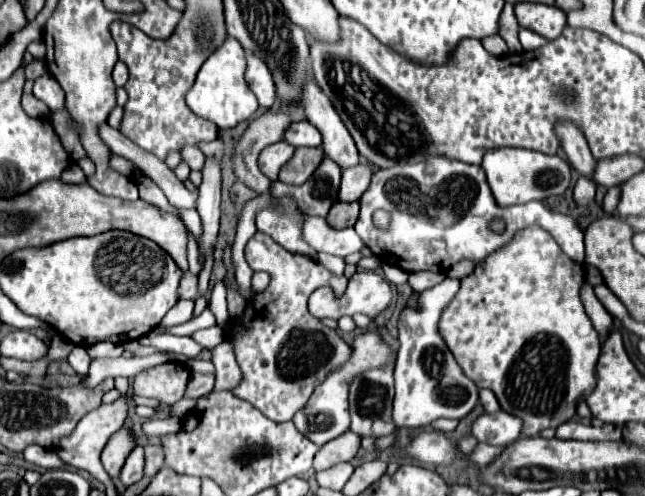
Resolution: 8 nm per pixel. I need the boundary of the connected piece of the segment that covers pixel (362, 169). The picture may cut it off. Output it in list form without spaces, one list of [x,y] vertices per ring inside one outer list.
[[[361,162],[353,168],[343,170],[341,186],[339,186],[339,202],[355,202],[363,196],[363,192],[369,188],[371,180],[371,166]]]

